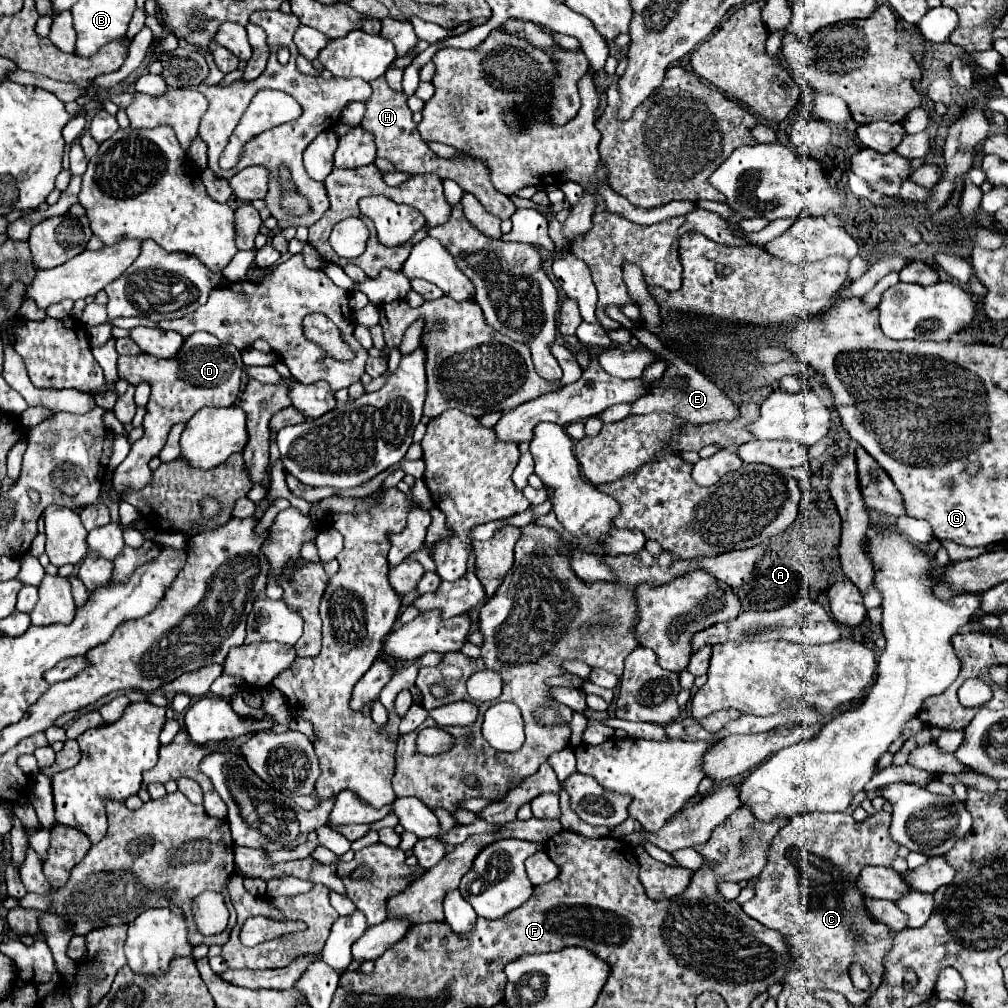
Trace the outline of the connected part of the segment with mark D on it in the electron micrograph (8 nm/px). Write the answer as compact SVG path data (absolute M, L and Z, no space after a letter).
M195 332L183 342L181 350L173 358L155 358L149 354L119 356L117 370L119 378L127 380L133 386L141 382L149 382L151 386L151 398L143 420L145 434L133 444L127 458L115 468L113 474L113 486L121 500L125 490L141 490L151 482L153 470L149 468L149 462L163 450L163 440L167 438L173 424L187 422L203 406L231 406L237 400L243 360L241 352L235 346L223 344L207 332Z

